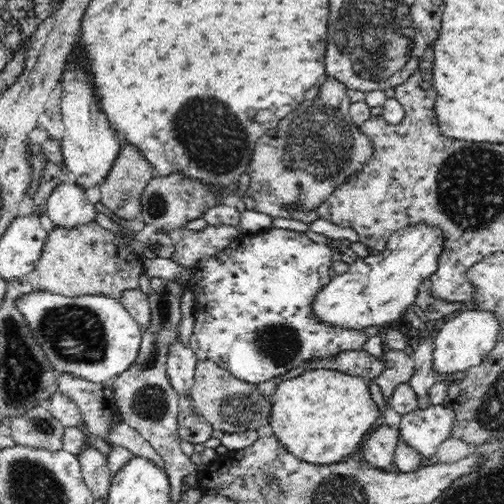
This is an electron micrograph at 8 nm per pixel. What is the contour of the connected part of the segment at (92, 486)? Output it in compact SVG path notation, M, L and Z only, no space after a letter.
M94 446L82 448L77 457L81 466L83 479L95 500L107 501L111 485L111 472L108 469L106 455Z

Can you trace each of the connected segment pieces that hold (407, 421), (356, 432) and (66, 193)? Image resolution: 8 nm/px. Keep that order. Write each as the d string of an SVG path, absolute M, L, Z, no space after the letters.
M451 406L417 407L400 418L399 432L410 448L424 458L435 456L438 447L452 435L455 410Z
M327 367L284 379L270 399L272 412L267 431L296 457L321 465L338 462L354 452L381 413L365 378Z
M71 178L55 188L47 199L47 216L56 229L70 229L93 222L96 208Z

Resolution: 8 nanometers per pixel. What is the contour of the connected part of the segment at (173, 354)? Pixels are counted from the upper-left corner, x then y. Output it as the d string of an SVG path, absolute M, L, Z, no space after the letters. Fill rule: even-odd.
M178 341L171 346L167 358L167 373L173 389L179 394L183 404L190 401L190 390L194 384L197 356L188 344Z

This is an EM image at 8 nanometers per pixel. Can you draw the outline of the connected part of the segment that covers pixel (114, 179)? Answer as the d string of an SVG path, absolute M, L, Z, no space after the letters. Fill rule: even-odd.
M122 144L119 158L115 161L109 176L100 184L101 202L106 209L112 211L118 218L126 221L136 219L141 213L142 196L148 182L152 178L152 166L140 155L140 151L132 146Z

